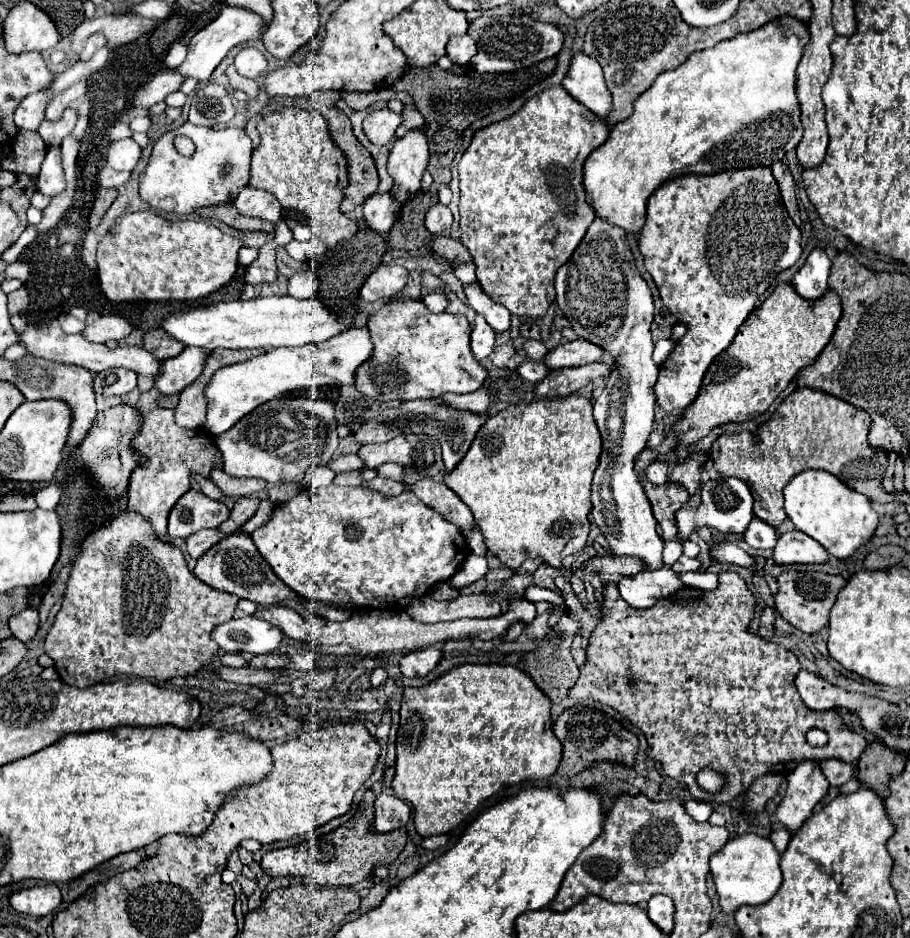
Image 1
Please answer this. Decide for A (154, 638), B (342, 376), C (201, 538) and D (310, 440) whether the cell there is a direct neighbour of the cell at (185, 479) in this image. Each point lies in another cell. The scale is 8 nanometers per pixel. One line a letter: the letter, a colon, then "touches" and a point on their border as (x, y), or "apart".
A: touches (146, 519)
B: touches (209, 432)
C: apart
D: touches (220, 453)

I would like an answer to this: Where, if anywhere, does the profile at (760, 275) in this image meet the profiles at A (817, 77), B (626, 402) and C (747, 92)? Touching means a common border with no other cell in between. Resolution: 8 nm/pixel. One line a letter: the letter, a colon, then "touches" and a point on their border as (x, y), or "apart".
A: apart
B: touches (655, 383)
C: touches (695, 174)

